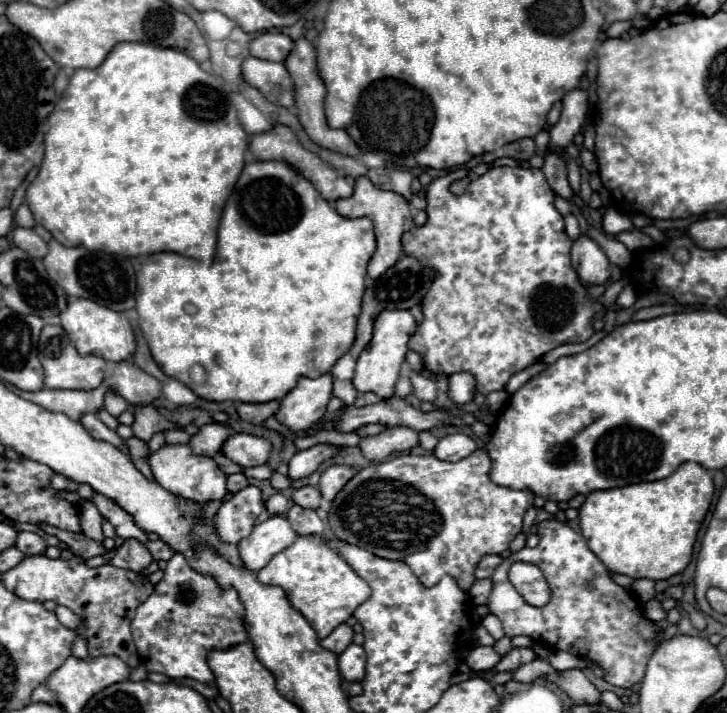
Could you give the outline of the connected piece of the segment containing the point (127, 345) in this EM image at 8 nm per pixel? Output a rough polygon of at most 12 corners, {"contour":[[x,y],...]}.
{"contour":[[70,299],[60,323],[80,355],[126,361],[136,339],[124,313]]}

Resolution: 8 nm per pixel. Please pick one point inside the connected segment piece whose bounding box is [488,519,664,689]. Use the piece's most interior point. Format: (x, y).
(589, 615)

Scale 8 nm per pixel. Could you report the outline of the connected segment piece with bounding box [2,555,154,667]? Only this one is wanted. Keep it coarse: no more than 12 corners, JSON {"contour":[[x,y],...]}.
{"contour":[[26,557],[2,575],[26,601],[88,623],[92,657],[140,663],[128,625],[152,595],[146,575]]}

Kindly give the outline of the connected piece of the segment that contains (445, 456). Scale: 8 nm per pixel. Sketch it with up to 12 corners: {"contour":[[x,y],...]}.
{"contour":[[464,433],[440,439],[434,455],[442,461],[460,461],[478,449]]}

